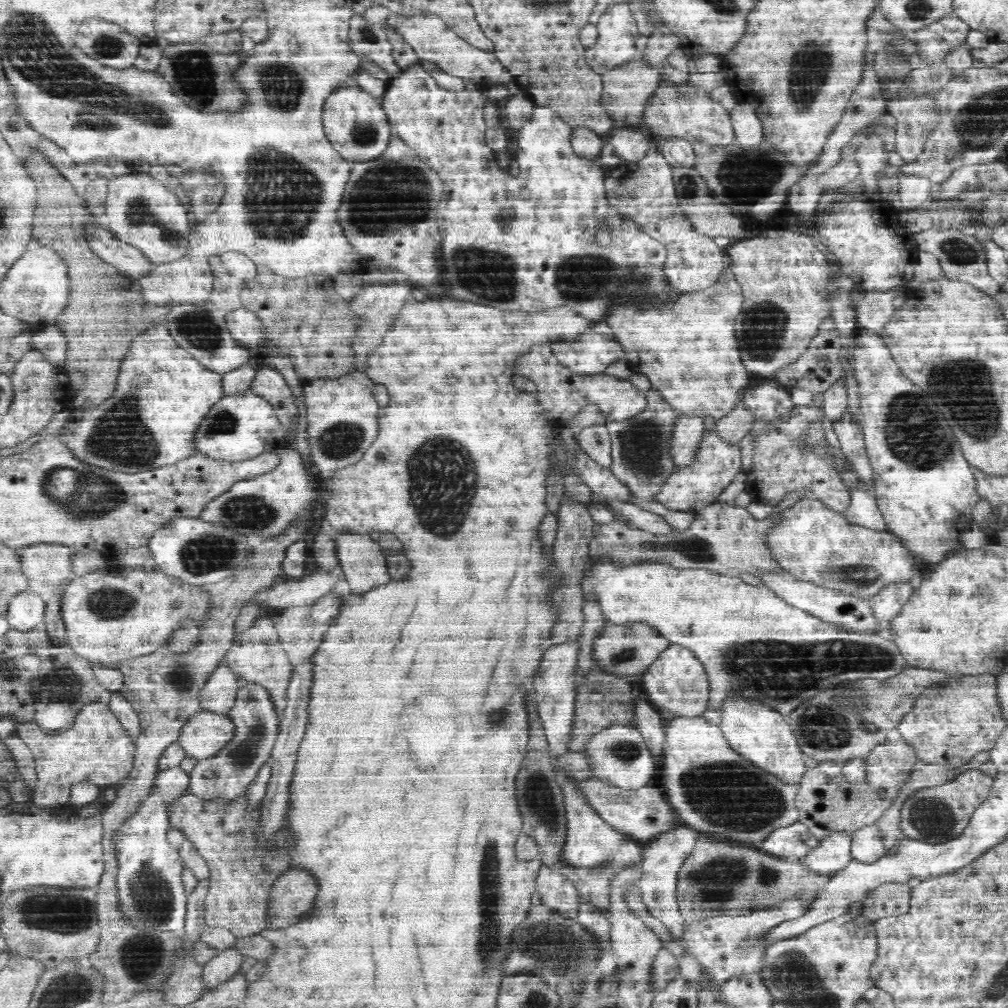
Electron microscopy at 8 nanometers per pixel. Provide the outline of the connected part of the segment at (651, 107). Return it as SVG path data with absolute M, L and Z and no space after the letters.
M661 82L654 94L648 99L643 111L643 122L648 130L652 130L658 140L666 140L668 136L680 136L686 140L702 140L708 144L732 144L736 134L730 122L728 112L720 102L710 100L702 90L694 90L690 94L678 94L670 90L670 82Z

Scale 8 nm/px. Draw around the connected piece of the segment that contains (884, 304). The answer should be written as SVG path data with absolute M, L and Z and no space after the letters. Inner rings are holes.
M901 290L860 292L864 298L854 308L858 312L858 324L862 328L870 328L870 331L878 333L888 324L888 320L894 316L896 308L892 306L892 300Z

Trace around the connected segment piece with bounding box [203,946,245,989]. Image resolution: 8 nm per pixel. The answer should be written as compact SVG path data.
M235 946L219 951L218 956L209 960L203 965L203 977L208 984L208 988L213 988L216 984L228 980L236 972L241 970L245 954Z

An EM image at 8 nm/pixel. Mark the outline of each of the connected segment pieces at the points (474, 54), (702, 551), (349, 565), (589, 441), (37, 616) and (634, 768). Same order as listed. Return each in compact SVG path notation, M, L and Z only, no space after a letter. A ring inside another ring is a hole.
M390 14L387 18L389 24L393 24L395 29L404 36L404 40L410 44L418 54L421 60L426 60L426 66L430 62L440 66L441 70L446 70L450 74L462 78L472 78L474 82L490 82L490 84L504 84L512 80L512 74L508 72L508 68L504 68L498 58L494 56L494 52L484 52L472 44L468 44L466 40L462 40L456 33L444 26L442 20L428 15L420 17L404 17Z
M716 500L694 513L694 520L687 530L672 529L666 534L654 534L616 520L608 524L595 524L592 528L593 539L589 544L591 564L587 577L593 577L593 570L600 563L610 563L616 568L642 563L669 564L676 568L708 570L736 577L752 574L754 570L781 571L762 543L764 532L772 526L774 520L778 520L778 513L779 510L765 519L758 519L748 509L736 508Z
M341 532L337 545L339 564L352 594L366 594L372 588L394 581L390 576L387 557L370 535Z
M592 425L579 434L579 445L600 466L610 469L613 463L611 438L605 426Z
M18 592L12 596L8 604L8 622L11 628L28 631L43 627L46 610L46 600L40 594ZM42 624L42 626L38 626Z
M613 724L602 730L602 732L595 734L588 743L588 748L586 748L585 752L570 752L562 755L562 758L560 758L562 773L568 773L576 781L582 782L597 777L624 789L638 789L656 782L660 767L661 762L659 758L656 757L654 751L648 749L648 745L641 732L633 725L623 724Z

